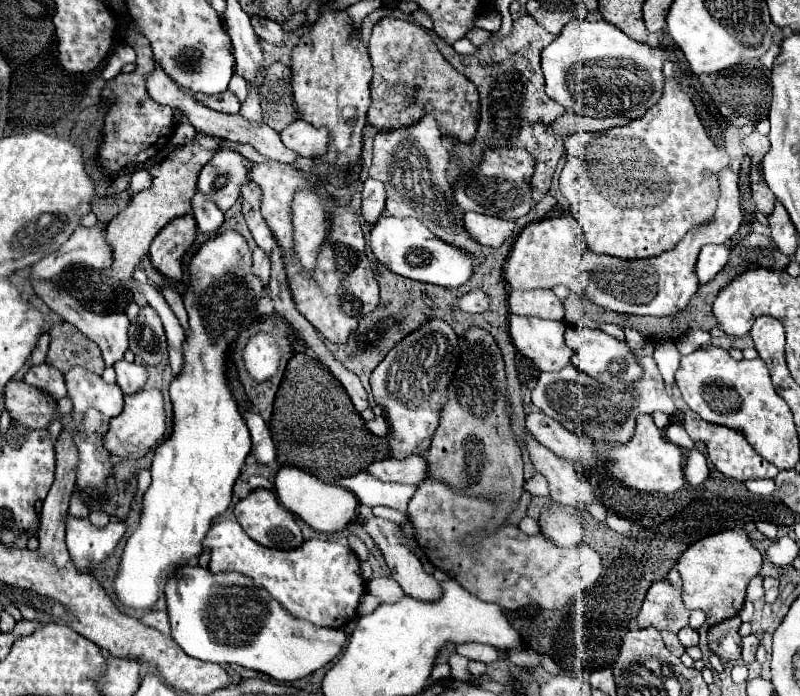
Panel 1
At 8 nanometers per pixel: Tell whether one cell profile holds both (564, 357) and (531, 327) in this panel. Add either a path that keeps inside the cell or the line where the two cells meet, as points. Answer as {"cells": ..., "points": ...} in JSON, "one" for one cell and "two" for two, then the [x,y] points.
{"cells":"one","points":[[542,347]]}

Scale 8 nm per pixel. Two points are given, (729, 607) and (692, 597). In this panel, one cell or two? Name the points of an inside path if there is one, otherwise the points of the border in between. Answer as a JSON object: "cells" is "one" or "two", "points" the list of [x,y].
{"cells":"one","points":[[711,599]]}

